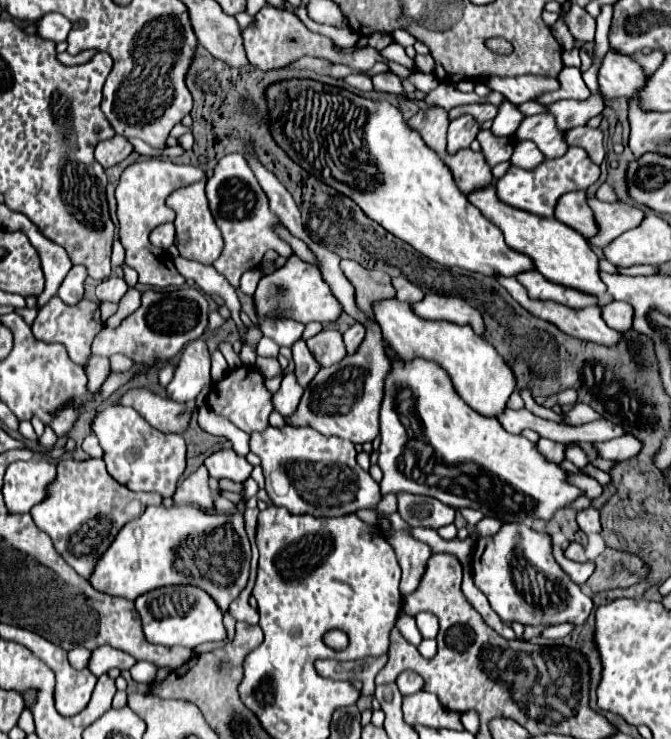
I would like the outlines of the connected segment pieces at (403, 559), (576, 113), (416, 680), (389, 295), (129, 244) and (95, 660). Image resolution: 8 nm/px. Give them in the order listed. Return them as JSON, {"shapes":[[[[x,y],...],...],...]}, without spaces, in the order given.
{"shapes":[[[[389,531],[387,537],[391,539],[391,545],[395,545],[395,553],[397,553],[399,565],[403,569],[399,591],[401,591],[403,597],[407,597],[409,593],[413,593],[419,587],[419,581],[423,579],[427,561],[433,555],[433,551],[431,551],[429,545],[413,539],[407,533],[397,533],[397,535],[403,537],[401,543],[399,543],[399,541],[395,541],[395,533],[397,531]]],[[[589,97],[587,101],[557,101],[547,105],[547,111],[555,117],[561,131],[571,131],[575,127],[587,125],[587,121],[603,111],[603,99]]],[[[403,671],[397,677],[397,687],[402,695],[412,695],[423,689],[423,679],[415,671]]],[[[343,259],[341,267],[345,277],[355,287],[355,303],[359,311],[375,321],[373,305],[383,299],[395,299],[395,289],[391,287],[389,275],[381,271],[369,271],[361,267],[357,261],[349,261],[349,259]]],[[[143,159],[135,161],[123,169],[119,185],[115,189],[117,197],[117,219],[119,219],[119,241],[125,247],[125,265],[139,273],[139,283],[153,285],[153,287],[169,287],[169,285],[183,285],[185,277],[171,265],[167,253],[153,247],[149,243],[149,233],[153,227],[173,221],[175,213],[167,207],[165,199],[181,187],[187,187],[199,179],[205,179],[203,169],[193,165],[177,165],[165,159]]],[[[103,645],[103,647],[97,647],[91,651],[91,657],[89,657],[89,663],[87,663],[87,669],[93,673],[93,675],[103,675],[107,673],[109,669],[113,667],[119,667],[121,671],[123,669],[131,669],[137,661],[129,655],[129,653],[123,653],[115,647],[109,647],[109,645]]]]}

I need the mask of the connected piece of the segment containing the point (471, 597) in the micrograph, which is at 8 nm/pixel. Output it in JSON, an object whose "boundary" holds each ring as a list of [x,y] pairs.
{"boundary":[[[467,567],[465,573],[463,573],[463,585],[461,585],[461,591],[463,591],[463,597],[469,601],[469,605],[483,617],[483,621],[493,627],[501,637],[505,639],[515,639],[515,633],[509,625],[505,625],[499,615],[495,615],[495,611],[491,609],[491,605],[487,603],[487,597],[475,587],[473,579],[471,579],[471,569]]]}

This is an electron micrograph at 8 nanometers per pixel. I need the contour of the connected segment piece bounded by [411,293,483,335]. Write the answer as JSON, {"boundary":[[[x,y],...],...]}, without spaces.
{"boundary":[[[427,293],[421,301],[411,305],[413,313],[421,319],[447,319],[457,325],[469,325],[475,333],[483,333],[483,319],[465,299],[453,295]]]}

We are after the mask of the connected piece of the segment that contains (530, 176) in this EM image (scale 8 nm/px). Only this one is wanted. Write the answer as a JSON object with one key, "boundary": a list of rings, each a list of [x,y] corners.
{"boundary":[[[571,147],[567,151],[567,155],[559,157],[559,159],[551,159],[551,161],[543,161],[537,169],[533,171],[525,171],[519,167],[511,167],[497,183],[497,197],[521,211],[539,215],[539,217],[553,217],[553,209],[557,199],[567,193],[567,191],[577,191],[577,189],[587,189],[589,185],[593,185],[599,179],[599,165],[595,165],[587,151],[581,147]]]}

